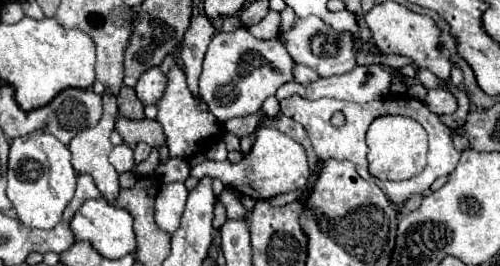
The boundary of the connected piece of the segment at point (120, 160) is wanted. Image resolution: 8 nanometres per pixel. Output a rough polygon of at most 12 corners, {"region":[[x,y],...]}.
{"region":[[125,143],[109,155],[117,173],[127,173],[135,165],[133,149]]}

